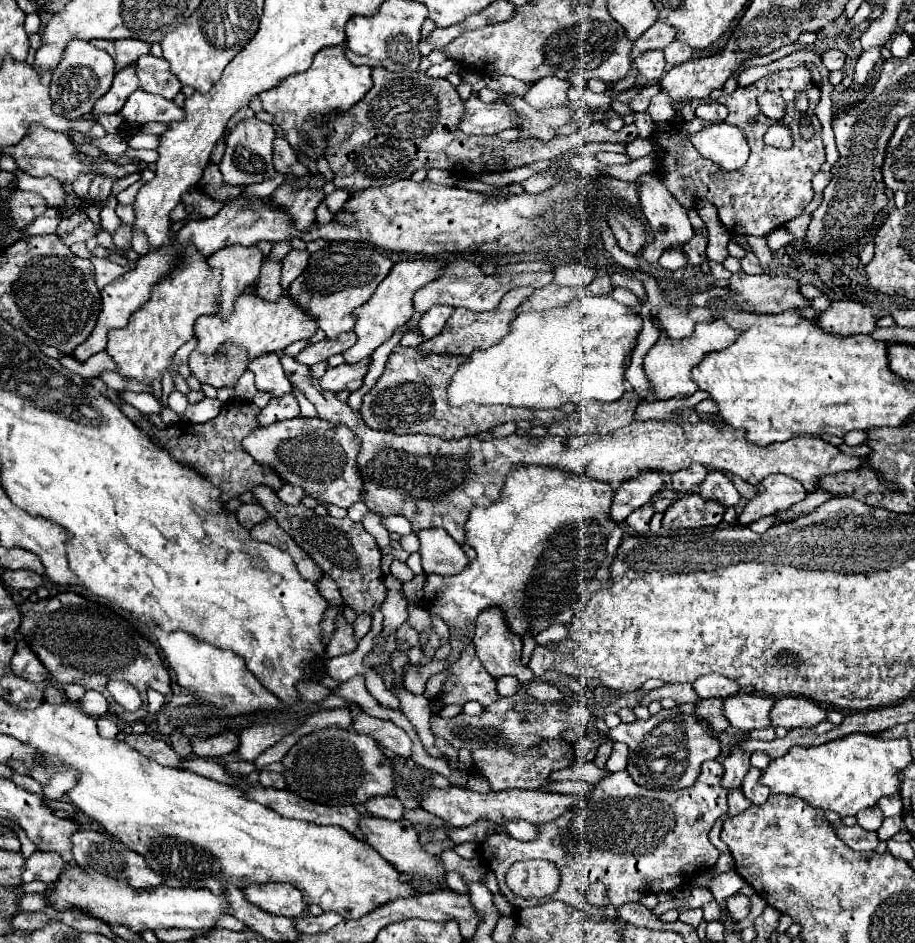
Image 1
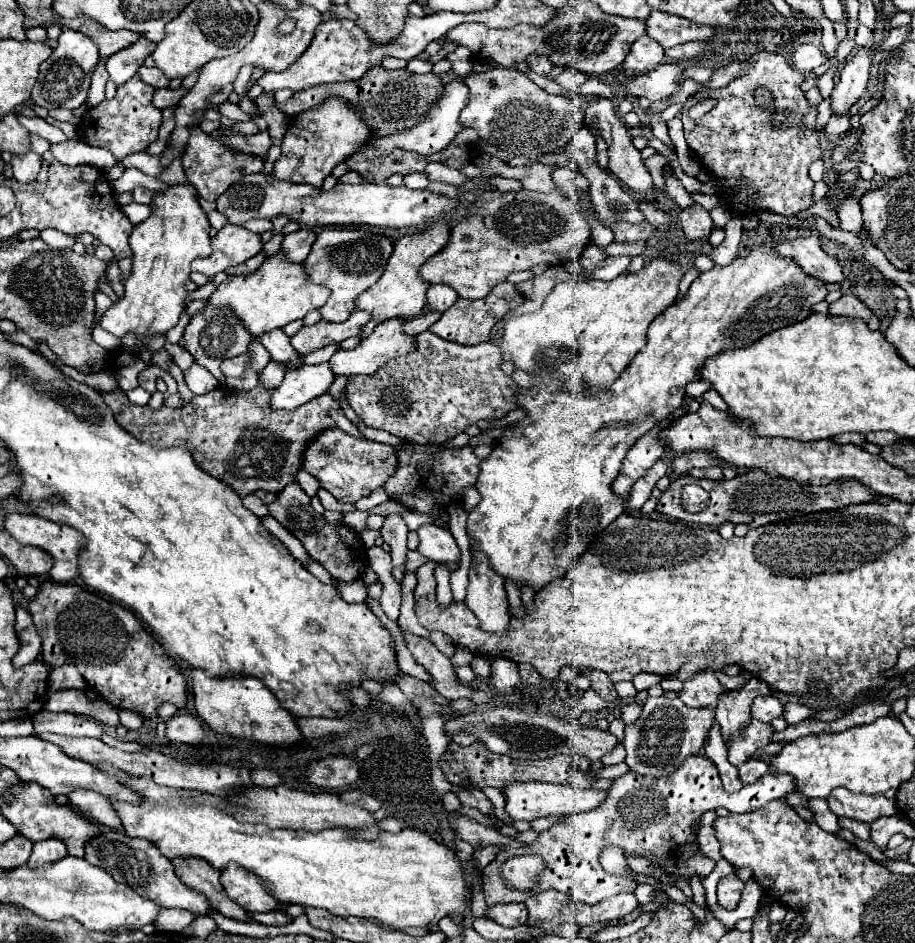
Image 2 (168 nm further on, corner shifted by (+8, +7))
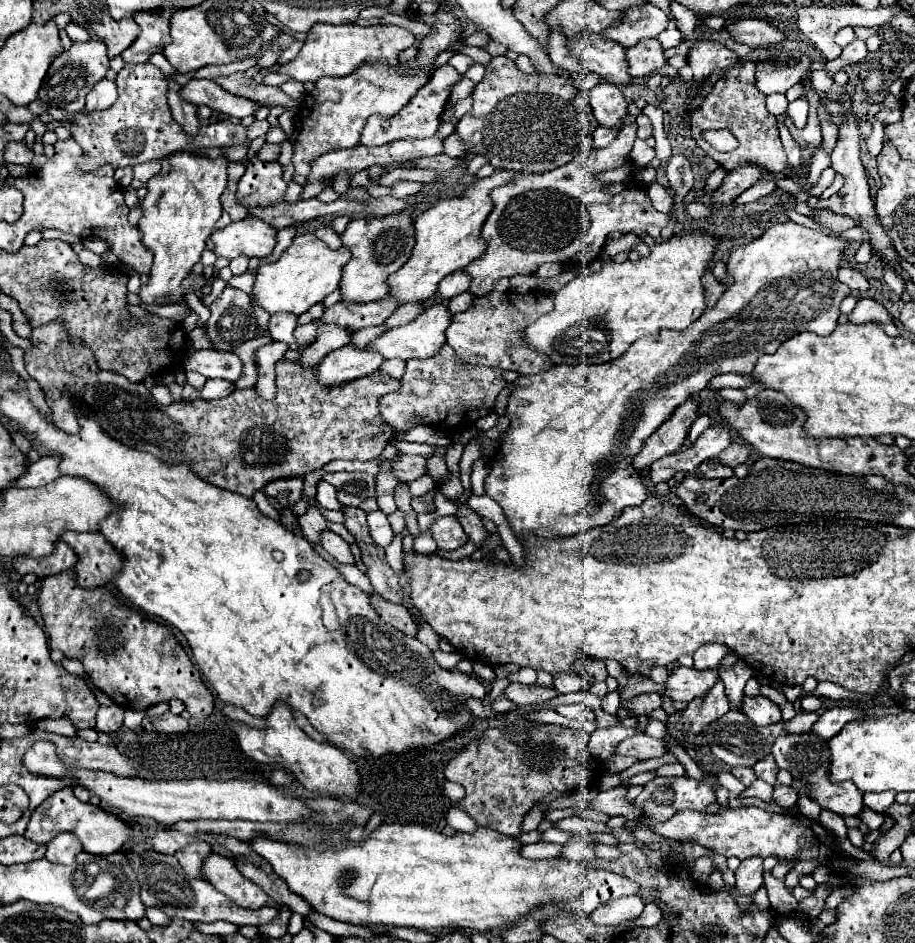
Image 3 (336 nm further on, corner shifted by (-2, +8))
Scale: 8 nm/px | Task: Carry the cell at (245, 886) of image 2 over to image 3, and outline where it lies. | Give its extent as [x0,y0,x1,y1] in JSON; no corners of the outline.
[203,855,271,909]

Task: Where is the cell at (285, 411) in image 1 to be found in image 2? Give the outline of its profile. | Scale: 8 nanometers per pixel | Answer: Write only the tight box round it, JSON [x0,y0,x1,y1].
[271,362,335,408]

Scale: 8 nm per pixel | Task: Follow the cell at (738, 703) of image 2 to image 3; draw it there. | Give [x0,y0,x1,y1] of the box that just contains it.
[719,659,753,711]

